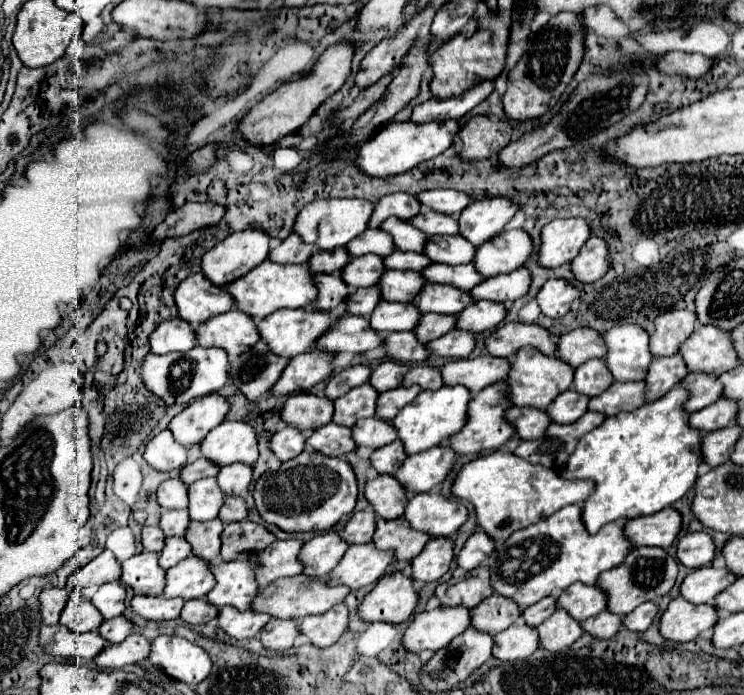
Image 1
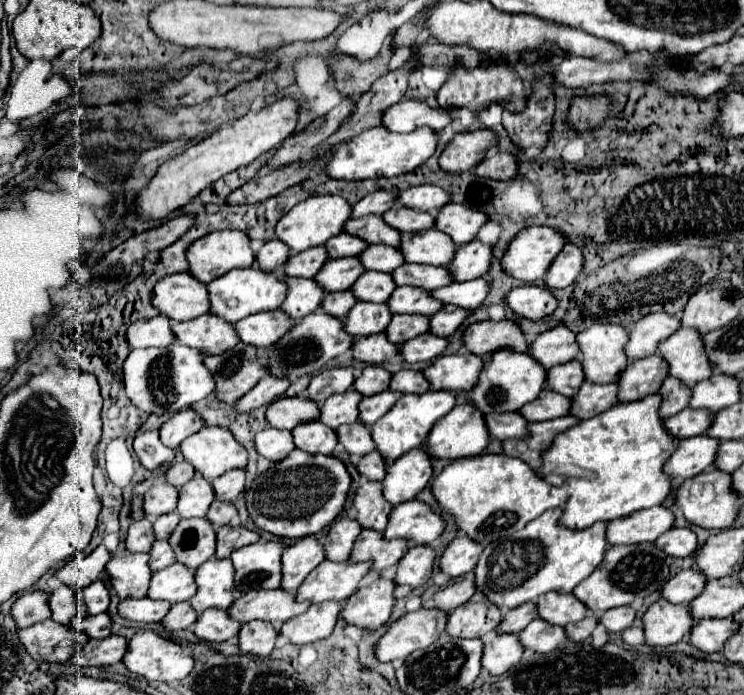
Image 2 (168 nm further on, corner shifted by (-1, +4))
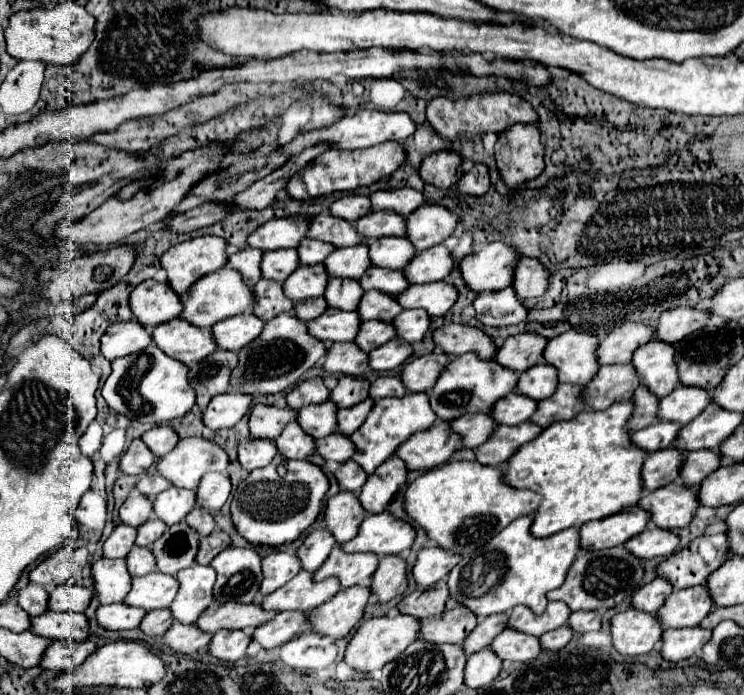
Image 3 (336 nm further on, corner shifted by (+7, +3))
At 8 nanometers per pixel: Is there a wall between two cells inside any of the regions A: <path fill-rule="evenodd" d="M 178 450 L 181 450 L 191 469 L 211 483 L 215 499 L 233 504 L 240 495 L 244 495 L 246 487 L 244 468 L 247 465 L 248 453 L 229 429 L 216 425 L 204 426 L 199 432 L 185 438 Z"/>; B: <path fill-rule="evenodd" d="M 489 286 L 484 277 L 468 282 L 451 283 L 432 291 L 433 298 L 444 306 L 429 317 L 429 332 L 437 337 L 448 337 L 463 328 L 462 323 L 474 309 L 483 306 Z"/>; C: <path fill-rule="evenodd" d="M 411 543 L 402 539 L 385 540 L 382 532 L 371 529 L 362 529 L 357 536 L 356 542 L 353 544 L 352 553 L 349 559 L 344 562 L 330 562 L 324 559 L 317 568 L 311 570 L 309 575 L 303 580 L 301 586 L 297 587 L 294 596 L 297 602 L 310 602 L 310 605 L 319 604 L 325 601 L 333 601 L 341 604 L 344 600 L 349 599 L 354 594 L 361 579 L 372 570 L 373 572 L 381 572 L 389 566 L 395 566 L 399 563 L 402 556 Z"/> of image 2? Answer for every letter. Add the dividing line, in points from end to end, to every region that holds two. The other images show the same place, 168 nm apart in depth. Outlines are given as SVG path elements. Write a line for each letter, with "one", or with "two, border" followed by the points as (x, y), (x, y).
A: two, border (243, 469), (241, 467), (228, 469), (209, 482)
B: two, border (444, 305), (452, 304), (472, 310)
C: two, border (347, 560), (351, 562), (368, 561), (371, 564), (370, 569)

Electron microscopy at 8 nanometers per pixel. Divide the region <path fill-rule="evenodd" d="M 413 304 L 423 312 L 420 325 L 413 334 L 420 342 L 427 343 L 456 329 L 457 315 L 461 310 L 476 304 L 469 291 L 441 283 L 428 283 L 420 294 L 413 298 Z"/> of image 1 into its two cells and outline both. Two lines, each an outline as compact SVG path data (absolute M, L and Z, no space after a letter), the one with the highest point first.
M428 283L420 294L413 298L413 304L423 313L460 314L468 306L476 304L469 291L441 283Z
M423 313L420 325L413 329L413 334L420 342L432 342L448 334L449 330L456 329L456 323L457 315L454 314Z

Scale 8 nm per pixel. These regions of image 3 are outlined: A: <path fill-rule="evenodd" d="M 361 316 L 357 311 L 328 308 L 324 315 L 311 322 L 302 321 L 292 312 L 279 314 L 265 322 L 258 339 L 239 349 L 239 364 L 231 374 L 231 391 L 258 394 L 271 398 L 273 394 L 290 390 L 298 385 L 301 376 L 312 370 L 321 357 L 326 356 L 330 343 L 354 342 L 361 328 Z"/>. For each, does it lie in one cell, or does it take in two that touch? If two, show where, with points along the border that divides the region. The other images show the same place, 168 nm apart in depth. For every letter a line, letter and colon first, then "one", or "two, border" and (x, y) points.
A: two, border (308, 322), (308, 331), (328, 345)

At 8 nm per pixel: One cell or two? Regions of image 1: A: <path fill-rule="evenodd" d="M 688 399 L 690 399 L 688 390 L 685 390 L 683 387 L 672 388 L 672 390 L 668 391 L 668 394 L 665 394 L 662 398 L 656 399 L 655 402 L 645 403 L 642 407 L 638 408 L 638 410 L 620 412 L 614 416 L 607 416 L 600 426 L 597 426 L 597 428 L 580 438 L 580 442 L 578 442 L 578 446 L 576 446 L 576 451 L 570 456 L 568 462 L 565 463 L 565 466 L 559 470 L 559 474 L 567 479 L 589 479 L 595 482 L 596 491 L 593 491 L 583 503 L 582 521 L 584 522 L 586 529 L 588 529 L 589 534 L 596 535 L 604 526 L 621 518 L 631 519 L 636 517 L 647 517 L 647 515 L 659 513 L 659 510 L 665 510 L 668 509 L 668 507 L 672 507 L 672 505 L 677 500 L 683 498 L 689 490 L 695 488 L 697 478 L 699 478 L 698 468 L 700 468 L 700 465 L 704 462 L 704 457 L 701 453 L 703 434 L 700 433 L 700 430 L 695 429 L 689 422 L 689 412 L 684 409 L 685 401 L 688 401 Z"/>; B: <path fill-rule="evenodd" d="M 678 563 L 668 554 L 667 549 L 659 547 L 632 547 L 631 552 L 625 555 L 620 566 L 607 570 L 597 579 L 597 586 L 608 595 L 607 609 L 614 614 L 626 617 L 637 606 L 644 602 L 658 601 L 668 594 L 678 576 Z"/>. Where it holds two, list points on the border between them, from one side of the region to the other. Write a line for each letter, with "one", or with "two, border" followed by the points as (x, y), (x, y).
A: one
B: one

